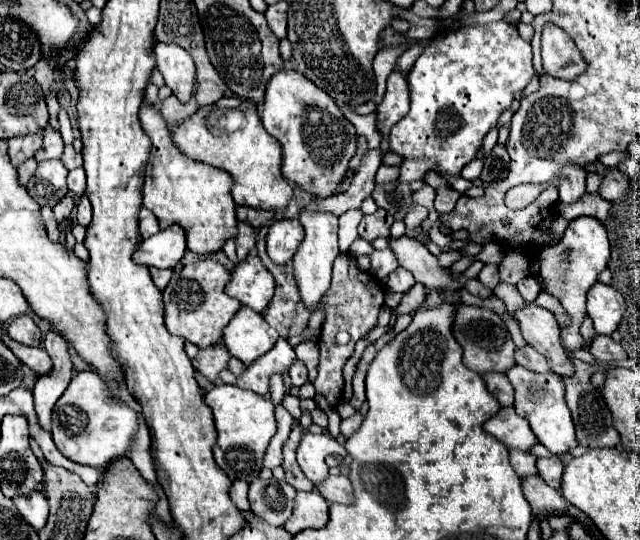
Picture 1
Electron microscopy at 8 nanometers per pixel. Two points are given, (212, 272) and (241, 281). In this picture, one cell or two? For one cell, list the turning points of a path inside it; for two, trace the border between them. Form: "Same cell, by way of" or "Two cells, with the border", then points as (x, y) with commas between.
Two cells, with the border (231, 272), (231, 279), (230, 282), (225, 286), (225, 292), (230, 297), (233, 297), (234, 299), (240, 301), (241, 306)

